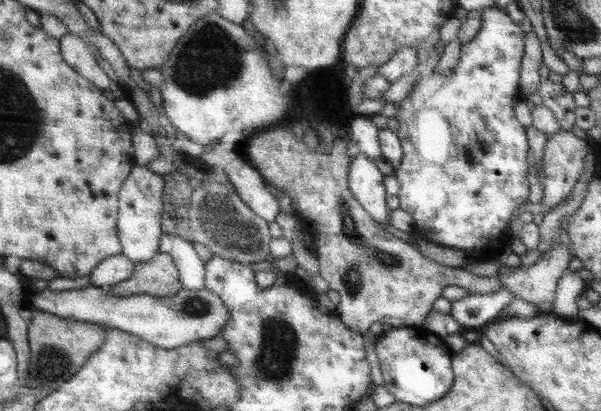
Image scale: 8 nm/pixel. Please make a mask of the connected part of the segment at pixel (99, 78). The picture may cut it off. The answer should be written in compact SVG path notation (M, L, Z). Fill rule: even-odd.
M67 32L60 39L60 50L65 60L77 70L85 79L103 90L110 90L112 81L107 73L99 66L93 49L91 49L80 37Z

